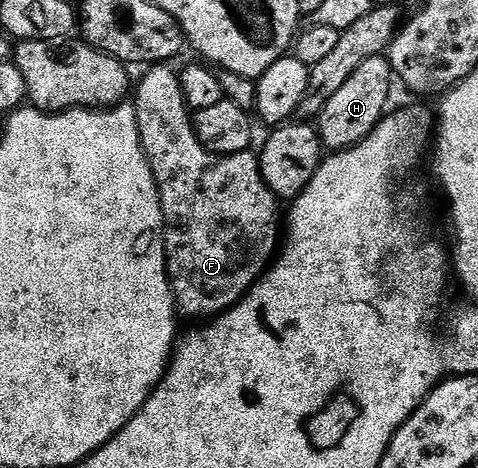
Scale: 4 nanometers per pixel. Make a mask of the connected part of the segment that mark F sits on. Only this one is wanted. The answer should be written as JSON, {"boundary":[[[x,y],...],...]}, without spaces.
{"boundary":[[[153,64],[141,78],[141,83],[136,83],[135,93],[131,98],[131,105],[137,113],[137,123],[139,124],[139,136],[141,137],[141,147],[145,153],[145,158],[149,162],[149,167],[153,173],[153,179],[157,185],[157,193],[161,196],[161,221],[165,232],[165,267],[169,273],[169,283],[173,289],[173,300],[177,303],[178,311],[189,318],[201,318],[197,320],[209,320],[219,314],[224,314],[231,309],[240,298],[245,297],[245,293],[257,283],[257,279],[265,273],[267,267],[274,261],[279,250],[279,226],[277,230],[277,206],[279,199],[273,195],[271,188],[261,175],[261,163],[258,155],[253,152],[243,154],[212,154],[208,148],[197,138],[194,119],[191,117],[189,105],[185,103],[183,88],[178,71],[169,64]]]}

